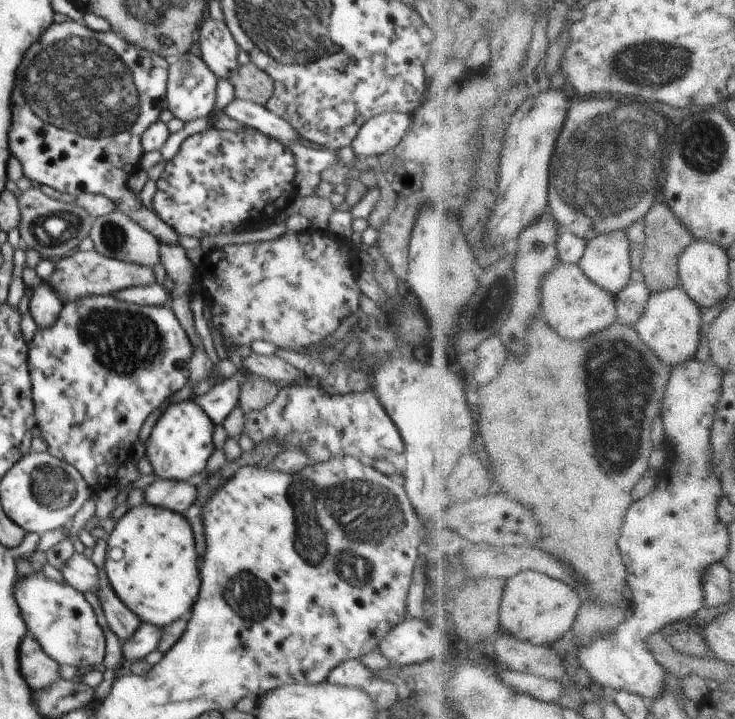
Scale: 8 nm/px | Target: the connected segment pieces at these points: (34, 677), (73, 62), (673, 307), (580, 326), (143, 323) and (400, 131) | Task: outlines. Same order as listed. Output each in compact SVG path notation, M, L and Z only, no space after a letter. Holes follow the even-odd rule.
M26 634L20 643L19 665L33 691L47 689L62 679L60 665L42 650L40 643L30 634Z
M72 19L52 23L46 34L24 53L16 72L9 132L11 156L21 162L28 180L76 197L81 192L103 194L115 202L116 210L145 228L159 243L180 245L179 234L146 208L127 183L144 154L142 133L167 108L168 71L166 59L136 48L112 30L99 33ZM25 87L30 106L24 98ZM60 112L62 124L68 124L68 130L76 126L76 134L60 128Z
M681 285L673 289L653 295L646 314L636 325L642 340L667 364L677 367L696 359L702 346L702 332L707 326L702 322L701 305Z
M560 260L545 278L543 297L542 314L548 324L563 337L576 343L604 332L618 322L617 295L596 284L581 265L566 264Z
M113 295L85 296L73 303L64 303L57 321L47 329L37 329L34 338L28 345L28 368L31 378L33 401L35 404L35 417L37 426L41 430L41 437L47 442L49 453L68 464L74 465L84 480L90 485L93 491L114 485L118 486L118 469L134 457L134 444L139 440L138 433L144 420L158 410L168 398L188 382L189 370L187 367L194 349L186 331L179 323L174 311L167 305L137 305L118 300Z
M385 112L370 118L351 142L358 156L380 156L392 153L411 127L412 115L401 112Z

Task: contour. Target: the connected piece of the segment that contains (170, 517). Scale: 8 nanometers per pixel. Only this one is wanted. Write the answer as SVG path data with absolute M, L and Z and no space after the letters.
M144 503L137 507L131 508L122 518L118 519L114 530L111 534L107 534L107 552L105 556L105 569L116 596L141 620L142 623L150 623L154 626L164 628L172 624L175 620L182 618L184 612L188 612L197 599L199 588L201 587L201 576L199 570L199 556L195 545L195 536L192 527L185 515L168 510L167 508L157 507L148 503Z

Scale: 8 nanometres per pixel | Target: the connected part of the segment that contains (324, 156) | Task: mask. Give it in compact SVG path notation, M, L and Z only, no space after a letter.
M294 143L288 147L296 159L297 173L294 186L297 198L314 196L316 186L321 183L321 172L339 161L336 151L324 148L310 148L304 144Z

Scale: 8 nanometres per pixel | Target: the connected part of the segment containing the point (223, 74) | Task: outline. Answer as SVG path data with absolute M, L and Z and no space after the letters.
M205 16L205 19L200 24L200 56L202 60L206 63L206 66L217 76L218 79L228 79L230 73L240 67L237 59L237 54L239 53L238 43L234 40L230 29L224 20L214 20L210 16Z

